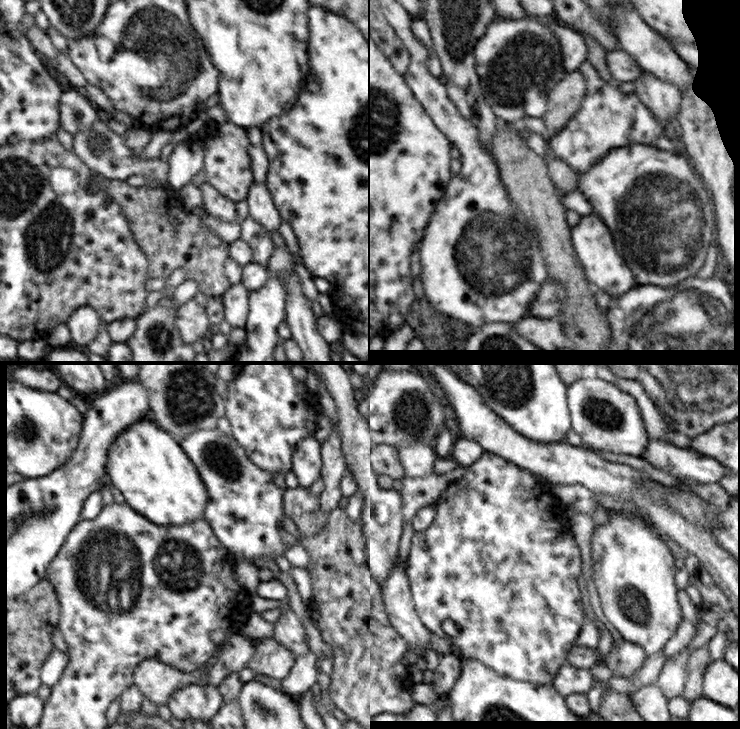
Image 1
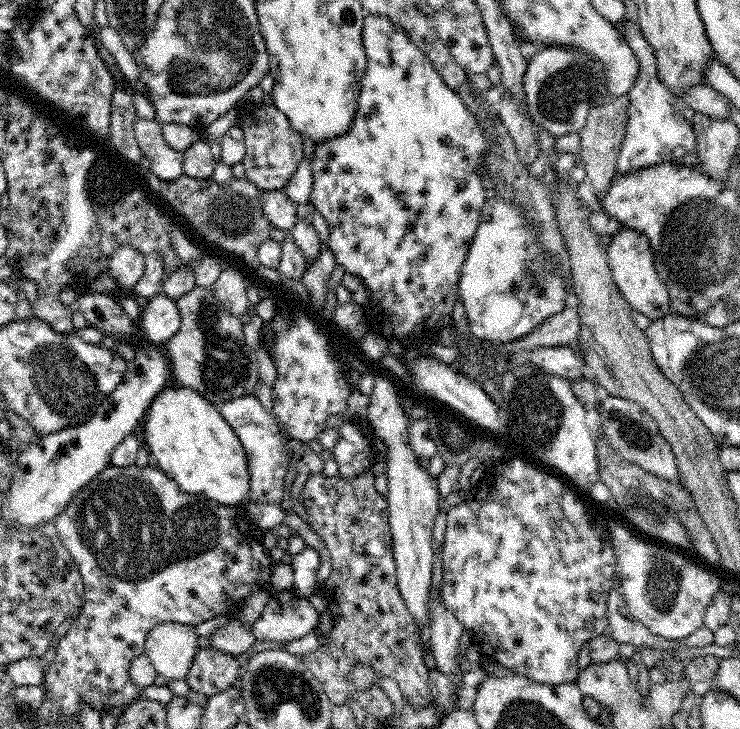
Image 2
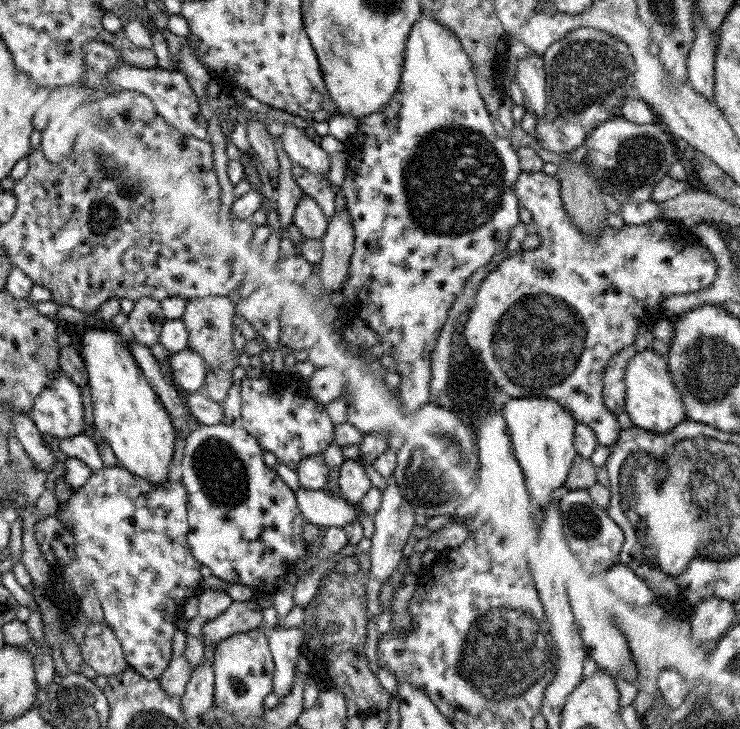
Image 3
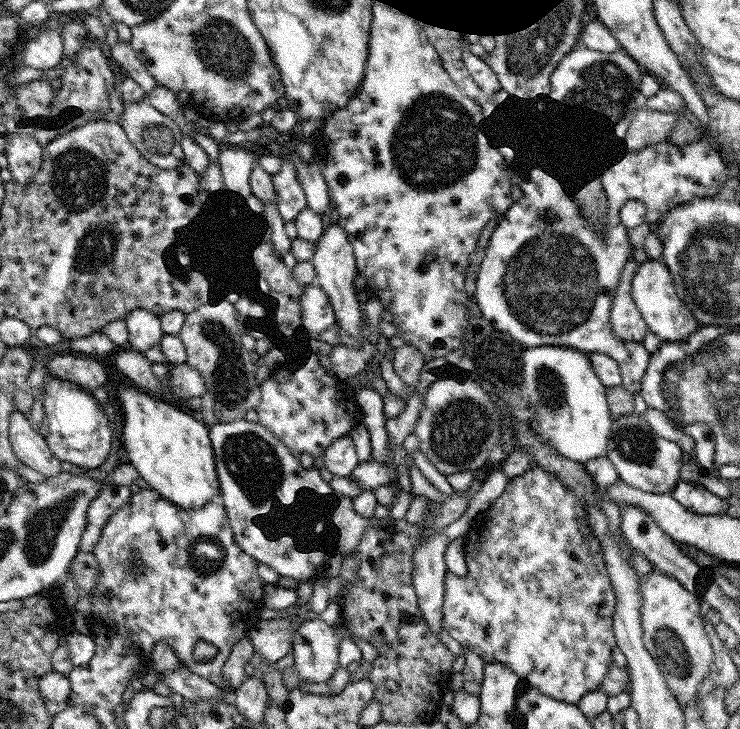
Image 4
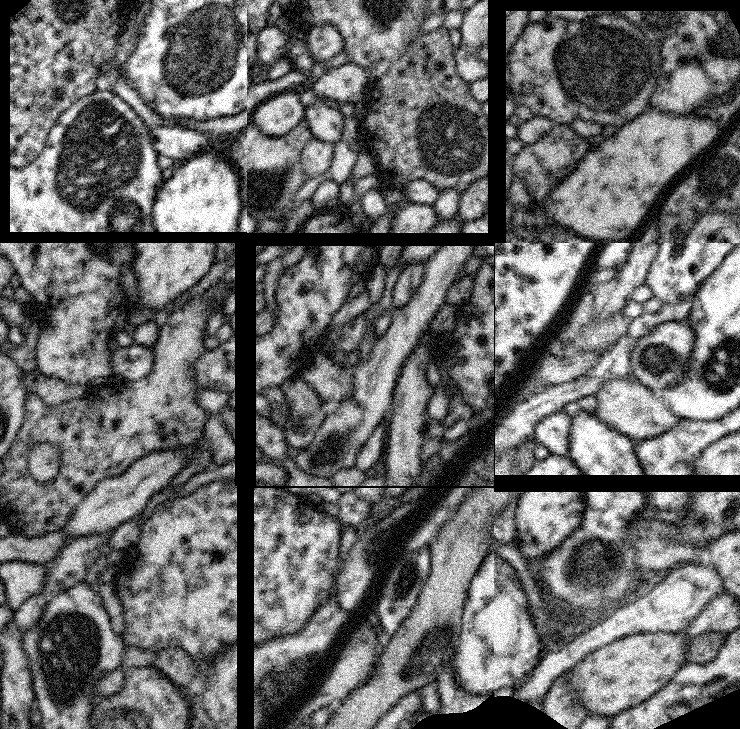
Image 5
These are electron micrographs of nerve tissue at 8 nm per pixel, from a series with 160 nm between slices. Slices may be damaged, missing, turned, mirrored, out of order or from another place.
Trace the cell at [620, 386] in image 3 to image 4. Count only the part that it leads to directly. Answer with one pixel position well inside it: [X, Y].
[627, 324]

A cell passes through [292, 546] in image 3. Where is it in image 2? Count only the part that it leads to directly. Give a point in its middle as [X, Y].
[269, 458]

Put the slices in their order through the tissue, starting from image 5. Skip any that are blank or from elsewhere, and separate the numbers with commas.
5, 2, 1, 4, 3

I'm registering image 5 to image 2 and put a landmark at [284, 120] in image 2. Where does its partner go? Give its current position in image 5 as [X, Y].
[573, 167]

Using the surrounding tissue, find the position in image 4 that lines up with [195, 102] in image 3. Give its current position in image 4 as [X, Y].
[164, 119]

